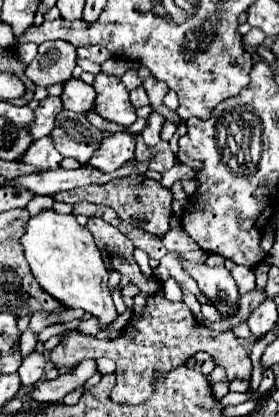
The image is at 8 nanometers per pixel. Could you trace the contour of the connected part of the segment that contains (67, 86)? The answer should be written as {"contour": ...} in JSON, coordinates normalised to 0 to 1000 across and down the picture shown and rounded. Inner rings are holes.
{"contour":[[[247,189],[226,199],[226,228],[219,228],[226,257],[276,271],[333,266],[341,252],[341,213],[283,189]]]}

